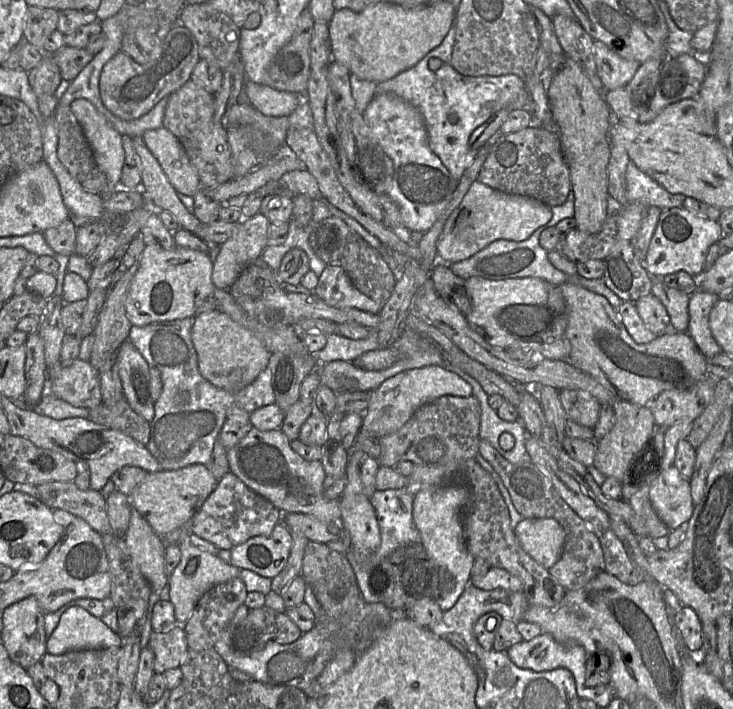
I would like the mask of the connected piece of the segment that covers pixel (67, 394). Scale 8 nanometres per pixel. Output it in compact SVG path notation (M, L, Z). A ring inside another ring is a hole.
M77 358L71 364L62 367L56 378L48 379L48 392L75 407L94 408L102 402L99 370L96 370L89 361Z

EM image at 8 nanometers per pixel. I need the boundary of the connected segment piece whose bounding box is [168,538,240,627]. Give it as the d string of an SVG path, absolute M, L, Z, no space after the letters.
M188 538L179 544L181 560L168 579L169 600L174 606L176 625L183 626L191 616L197 602L209 589L217 584L240 577L240 569L226 563L218 556L201 551Z

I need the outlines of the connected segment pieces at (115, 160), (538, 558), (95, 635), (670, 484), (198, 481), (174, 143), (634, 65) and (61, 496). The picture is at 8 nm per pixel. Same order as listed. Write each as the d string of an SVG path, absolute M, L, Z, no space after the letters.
M83 98L76 99L70 104L70 109L92 148L95 162L107 176L107 191L105 194L100 194L104 199L120 187L124 163L122 135L90 101Z
M526 518L514 529L523 550L542 567L551 568L560 558L565 531L553 518Z
M74 606L60 617L57 627L47 638L47 652L60 655L70 651L121 647L123 639L100 618Z
M675 466L662 469L658 476L650 476L649 499L660 518L670 529L675 530L687 524L694 505L690 493L690 483L683 479Z
M192 464L177 470L150 472L129 496L131 506L163 536L189 522L214 491L218 480L205 464Z
M160 127L145 131L141 139L173 188L178 193L194 197L202 185L196 168L177 137L168 129Z
M594 40L593 51L597 73L605 90L625 87L641 64L638 61L620 57L600 40Z
M48 481L37 486L40 500L51 509L61 509L85 520L99 534L112 533L106 508L106 499L100 491L81 490L74 482Z

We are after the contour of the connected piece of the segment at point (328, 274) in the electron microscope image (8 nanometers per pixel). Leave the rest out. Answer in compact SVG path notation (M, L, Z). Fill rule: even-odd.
M338 263L325 267L318 277L313 293L327 305L335 308L354 308L371 314L379 314L383 307L356 289Z

